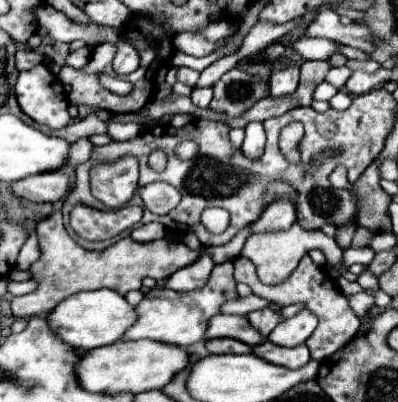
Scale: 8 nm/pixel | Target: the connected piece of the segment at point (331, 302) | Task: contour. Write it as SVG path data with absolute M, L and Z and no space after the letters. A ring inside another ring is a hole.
M308 255L302 257L300 265L294 269L294 273L290 275L290 279L286 279L282 285L264 285L258 275L256 275L256 267L250 259L244 259L244 257L238 257L234 261L234 279L240 281L240 283L246 283L254 295L278 305L278 307L288 307L288 305L296 305L296 303L302 303L304 309L312 311L316 317L318 317L318 327L314 331L314 335L310 335L308 339L308 349L310 349L310 355L318 361L330 357L332 353L336 353L340 347L344 347L360 329L360 319L352 313L346 297L342 294L342 291L338 289L336 281L332 277L326 275L326 271L322 267L318 267Z

